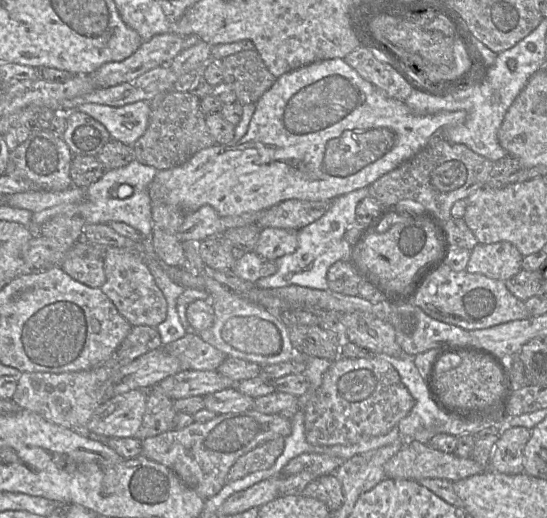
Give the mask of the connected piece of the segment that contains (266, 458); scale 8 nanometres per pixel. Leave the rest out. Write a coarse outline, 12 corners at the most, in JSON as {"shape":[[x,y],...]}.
{"shape":[[285,437],[267,441],[241,456],[228,482],[273,466]]}

